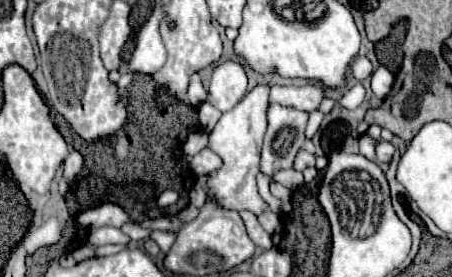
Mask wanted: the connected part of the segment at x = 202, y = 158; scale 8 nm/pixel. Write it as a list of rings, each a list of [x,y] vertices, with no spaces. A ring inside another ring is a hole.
[[[204,148],[202,152],[198,152],[198,154],[192,158],[190,166],[192,166],[192,170],[194,170],[198,176],[208,176],[208,174],[216,172],[216,170],[222,166],[222,158],[220,158],[216,152],[212,152],[210,148]]]

